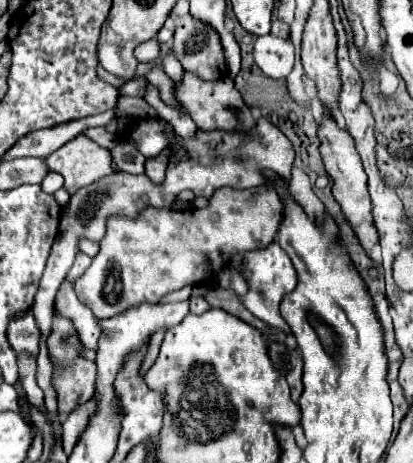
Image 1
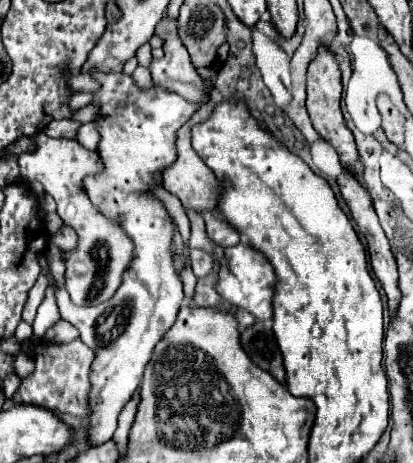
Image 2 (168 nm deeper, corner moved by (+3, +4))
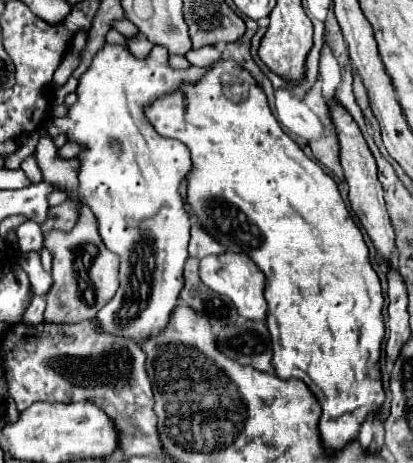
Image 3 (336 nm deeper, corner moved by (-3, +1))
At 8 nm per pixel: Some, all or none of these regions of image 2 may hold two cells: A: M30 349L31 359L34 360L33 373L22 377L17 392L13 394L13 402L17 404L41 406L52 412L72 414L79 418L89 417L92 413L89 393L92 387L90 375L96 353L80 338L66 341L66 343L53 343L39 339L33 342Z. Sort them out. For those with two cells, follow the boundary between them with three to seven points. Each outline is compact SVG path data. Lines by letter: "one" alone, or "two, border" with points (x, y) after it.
A: one

